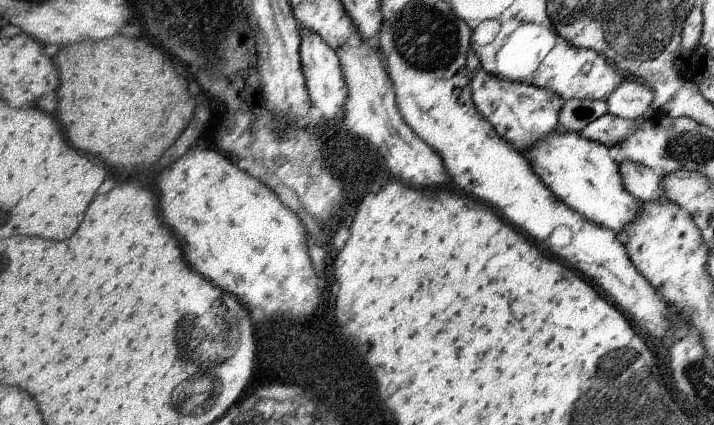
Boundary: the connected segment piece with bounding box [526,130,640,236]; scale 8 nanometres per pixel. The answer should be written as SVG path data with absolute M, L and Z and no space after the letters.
M560 130L538 140L527 152L534 174L544 181L555 195L594 224L610 228L616 235L632 224L640 214L640 204L622 186L618 159L611 148L582 136L578 131Z

